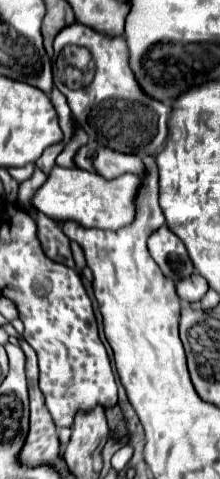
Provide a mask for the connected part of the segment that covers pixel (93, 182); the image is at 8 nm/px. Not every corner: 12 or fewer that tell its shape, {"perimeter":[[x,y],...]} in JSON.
{"perimeter":[[55,166],[33,206],[57,222],[119,230],[143,178]]}

